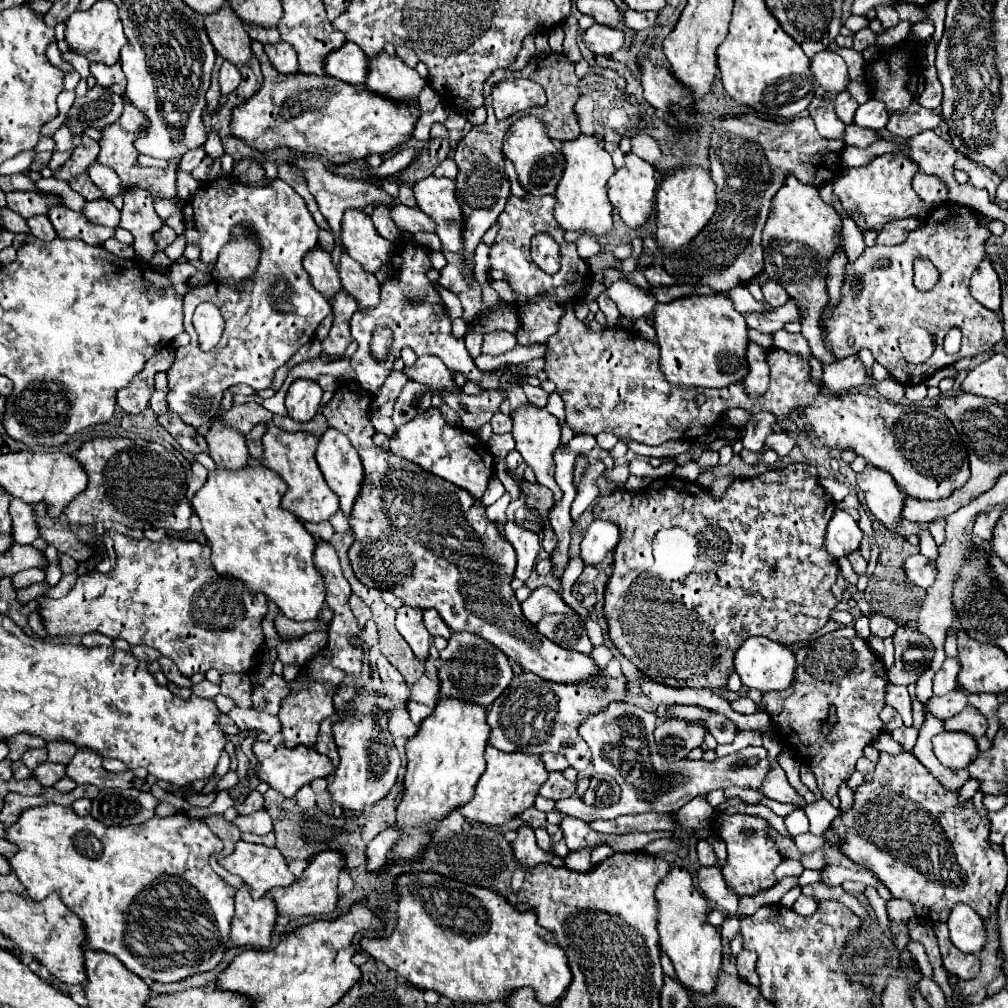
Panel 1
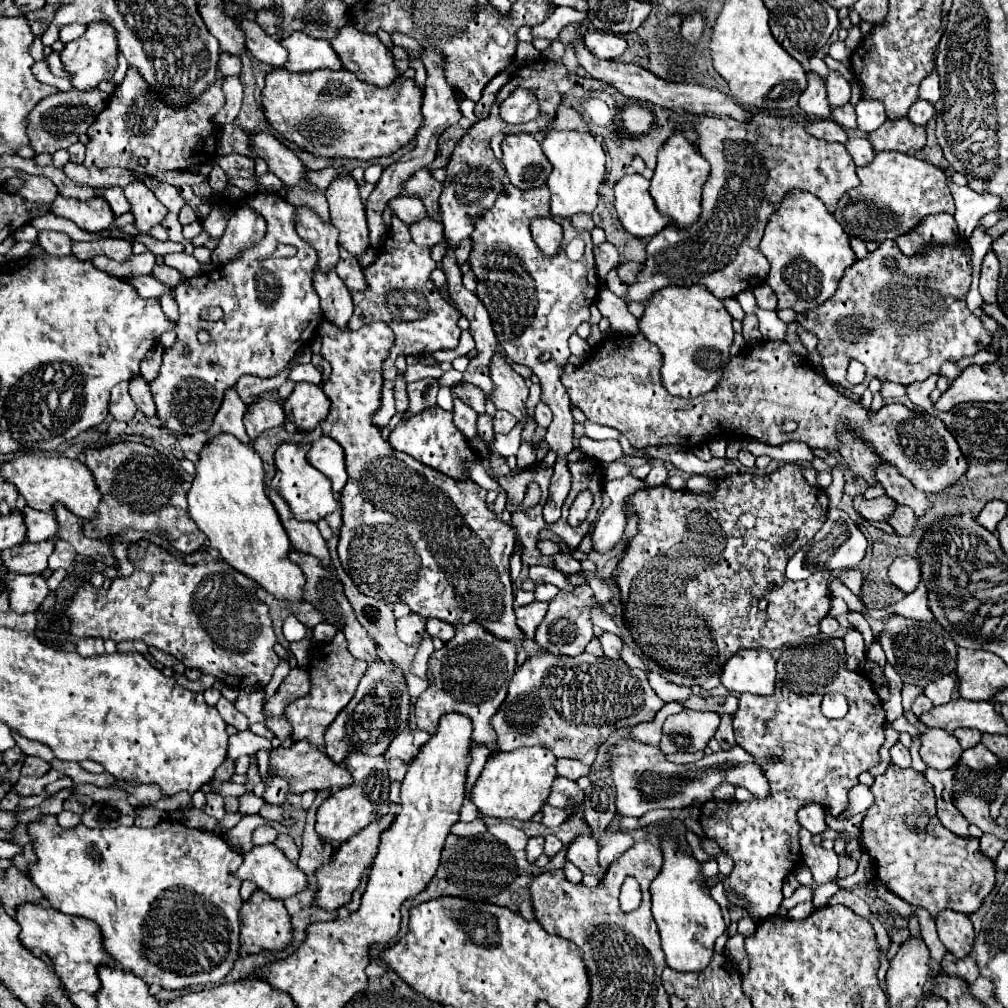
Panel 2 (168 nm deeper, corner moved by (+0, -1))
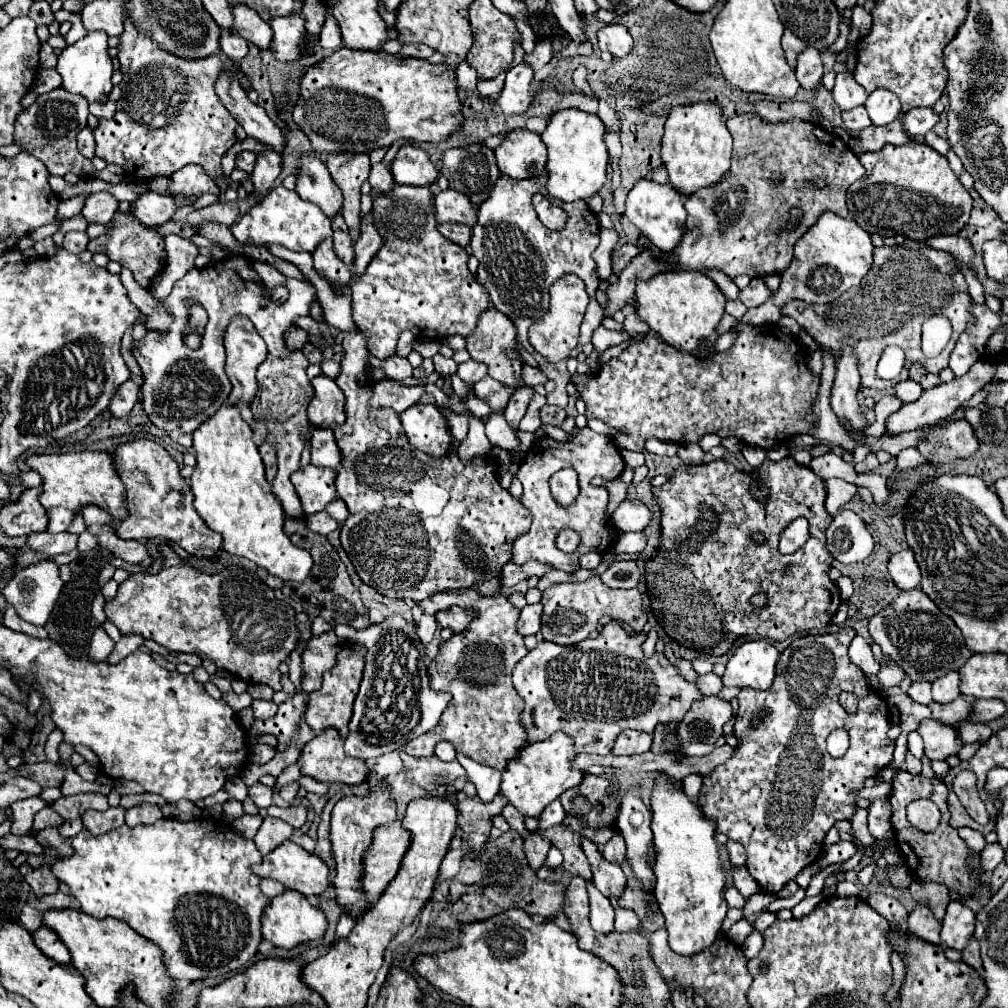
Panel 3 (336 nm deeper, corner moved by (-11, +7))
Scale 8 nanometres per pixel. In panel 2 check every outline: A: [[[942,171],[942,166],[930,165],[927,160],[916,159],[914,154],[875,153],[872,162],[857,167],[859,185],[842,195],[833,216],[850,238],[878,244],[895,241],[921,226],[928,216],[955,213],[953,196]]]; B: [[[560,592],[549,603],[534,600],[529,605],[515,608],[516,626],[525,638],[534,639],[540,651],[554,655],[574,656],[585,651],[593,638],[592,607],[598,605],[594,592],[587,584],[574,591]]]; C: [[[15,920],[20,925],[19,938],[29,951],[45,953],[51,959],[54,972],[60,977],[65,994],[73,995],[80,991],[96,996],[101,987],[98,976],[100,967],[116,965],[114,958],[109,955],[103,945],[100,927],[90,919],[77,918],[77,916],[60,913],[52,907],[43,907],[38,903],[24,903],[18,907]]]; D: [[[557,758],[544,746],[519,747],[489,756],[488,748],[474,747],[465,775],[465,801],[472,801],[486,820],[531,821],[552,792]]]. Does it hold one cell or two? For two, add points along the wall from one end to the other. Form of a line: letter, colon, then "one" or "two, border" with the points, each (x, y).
A: one
B: two, border (548, 603), (543, 618), (535, 628), (534, 638)
C: one
D: two, border (489, 756), (471, 789), (471, 799)

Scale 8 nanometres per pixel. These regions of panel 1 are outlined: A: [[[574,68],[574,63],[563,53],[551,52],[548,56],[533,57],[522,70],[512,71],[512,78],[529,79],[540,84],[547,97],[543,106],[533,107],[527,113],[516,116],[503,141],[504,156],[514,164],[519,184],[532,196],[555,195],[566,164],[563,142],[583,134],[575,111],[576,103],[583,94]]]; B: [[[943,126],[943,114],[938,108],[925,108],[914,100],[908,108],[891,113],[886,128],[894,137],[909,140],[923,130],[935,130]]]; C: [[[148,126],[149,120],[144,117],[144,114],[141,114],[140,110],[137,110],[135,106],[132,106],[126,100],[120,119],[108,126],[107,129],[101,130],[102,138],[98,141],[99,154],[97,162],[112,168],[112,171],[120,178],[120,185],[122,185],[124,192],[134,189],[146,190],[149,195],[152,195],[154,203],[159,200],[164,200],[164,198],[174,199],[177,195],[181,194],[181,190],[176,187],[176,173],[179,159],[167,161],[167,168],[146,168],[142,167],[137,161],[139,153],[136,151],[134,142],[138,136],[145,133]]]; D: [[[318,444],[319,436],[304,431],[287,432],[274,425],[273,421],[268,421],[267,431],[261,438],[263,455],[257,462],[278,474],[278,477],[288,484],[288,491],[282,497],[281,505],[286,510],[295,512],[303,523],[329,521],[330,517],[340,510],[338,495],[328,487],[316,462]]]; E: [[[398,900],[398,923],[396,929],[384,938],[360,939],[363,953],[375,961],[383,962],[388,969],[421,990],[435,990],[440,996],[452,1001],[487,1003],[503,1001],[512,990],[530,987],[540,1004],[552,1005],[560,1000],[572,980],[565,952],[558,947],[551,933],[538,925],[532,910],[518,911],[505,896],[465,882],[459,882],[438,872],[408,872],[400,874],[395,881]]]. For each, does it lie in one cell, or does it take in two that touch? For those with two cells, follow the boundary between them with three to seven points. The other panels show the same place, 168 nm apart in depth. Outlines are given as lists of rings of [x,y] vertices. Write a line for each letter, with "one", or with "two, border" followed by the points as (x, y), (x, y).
A: two, border (527, 113), (534, 114), (545, 125), (545, 130), (562, 142)
B: one
C: one
D: one
E: one

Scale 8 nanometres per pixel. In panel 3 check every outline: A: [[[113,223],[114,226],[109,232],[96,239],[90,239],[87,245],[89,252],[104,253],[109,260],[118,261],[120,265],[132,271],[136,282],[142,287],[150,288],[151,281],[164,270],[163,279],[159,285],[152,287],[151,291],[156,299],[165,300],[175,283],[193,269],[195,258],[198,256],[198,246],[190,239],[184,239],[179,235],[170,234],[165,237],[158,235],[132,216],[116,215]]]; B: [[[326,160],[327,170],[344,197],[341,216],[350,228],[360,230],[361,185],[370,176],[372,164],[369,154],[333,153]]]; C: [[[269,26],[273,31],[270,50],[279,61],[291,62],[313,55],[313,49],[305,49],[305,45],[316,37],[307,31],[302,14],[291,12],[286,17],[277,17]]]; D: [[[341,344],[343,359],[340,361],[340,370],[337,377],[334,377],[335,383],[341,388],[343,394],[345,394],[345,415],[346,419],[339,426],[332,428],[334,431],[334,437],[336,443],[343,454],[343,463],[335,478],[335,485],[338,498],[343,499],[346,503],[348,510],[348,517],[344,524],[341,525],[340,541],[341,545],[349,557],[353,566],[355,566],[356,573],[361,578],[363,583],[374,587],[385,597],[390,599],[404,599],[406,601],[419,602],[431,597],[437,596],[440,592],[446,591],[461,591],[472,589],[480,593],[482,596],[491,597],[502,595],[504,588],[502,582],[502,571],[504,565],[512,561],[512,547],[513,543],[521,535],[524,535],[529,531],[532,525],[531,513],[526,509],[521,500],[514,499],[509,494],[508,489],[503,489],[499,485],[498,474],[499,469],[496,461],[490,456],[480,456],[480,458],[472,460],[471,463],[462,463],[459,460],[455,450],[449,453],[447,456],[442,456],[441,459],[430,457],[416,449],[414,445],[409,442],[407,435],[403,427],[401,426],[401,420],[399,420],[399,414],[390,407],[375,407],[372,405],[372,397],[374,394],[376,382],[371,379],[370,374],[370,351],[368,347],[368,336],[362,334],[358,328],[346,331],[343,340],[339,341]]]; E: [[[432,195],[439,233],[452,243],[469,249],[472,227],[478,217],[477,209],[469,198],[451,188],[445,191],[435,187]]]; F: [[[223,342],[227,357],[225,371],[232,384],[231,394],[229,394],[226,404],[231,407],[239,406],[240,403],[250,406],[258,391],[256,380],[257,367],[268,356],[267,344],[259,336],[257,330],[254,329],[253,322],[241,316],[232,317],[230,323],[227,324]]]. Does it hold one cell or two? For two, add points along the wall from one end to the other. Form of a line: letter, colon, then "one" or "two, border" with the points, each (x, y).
A: two, border (164, 237), (163, 247), (166, 257), (164, 269)
B: one
C: one
D: one
E: two, border (438, 223), (450, 221), (467, 224), (471, 227)
F: one

